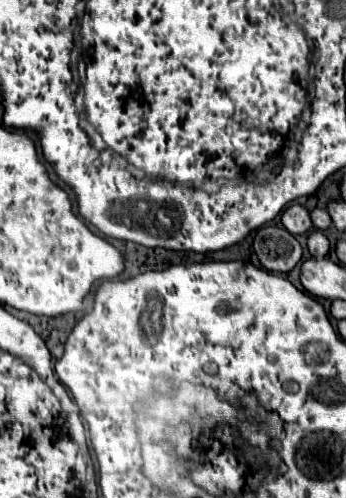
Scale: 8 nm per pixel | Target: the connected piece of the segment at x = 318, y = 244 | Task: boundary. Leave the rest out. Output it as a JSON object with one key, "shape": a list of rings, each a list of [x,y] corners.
{"shape":[[[313,232],[307,240],[307,246],[313,258],[325,258],[329,252],[329,240],[323,232]]]}

